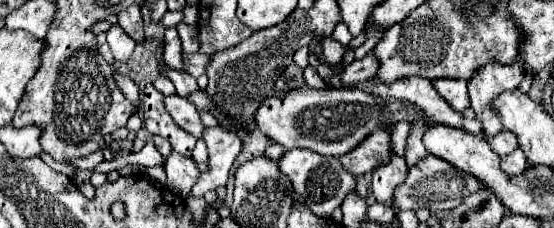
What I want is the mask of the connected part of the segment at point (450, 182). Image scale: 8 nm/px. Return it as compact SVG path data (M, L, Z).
M428 154L424 160L420 160L414 168L408 170L408 178L404 184L400 184L394 192L394 206L400 210L418 210L418 208L428 208L428 210L452 210L458 204L462 204L462 200L478 190L486 188L482 182L478 182L478 178L472 178L468 172L462 172L450 164L446 164L446 160L440 160L438 156Z

